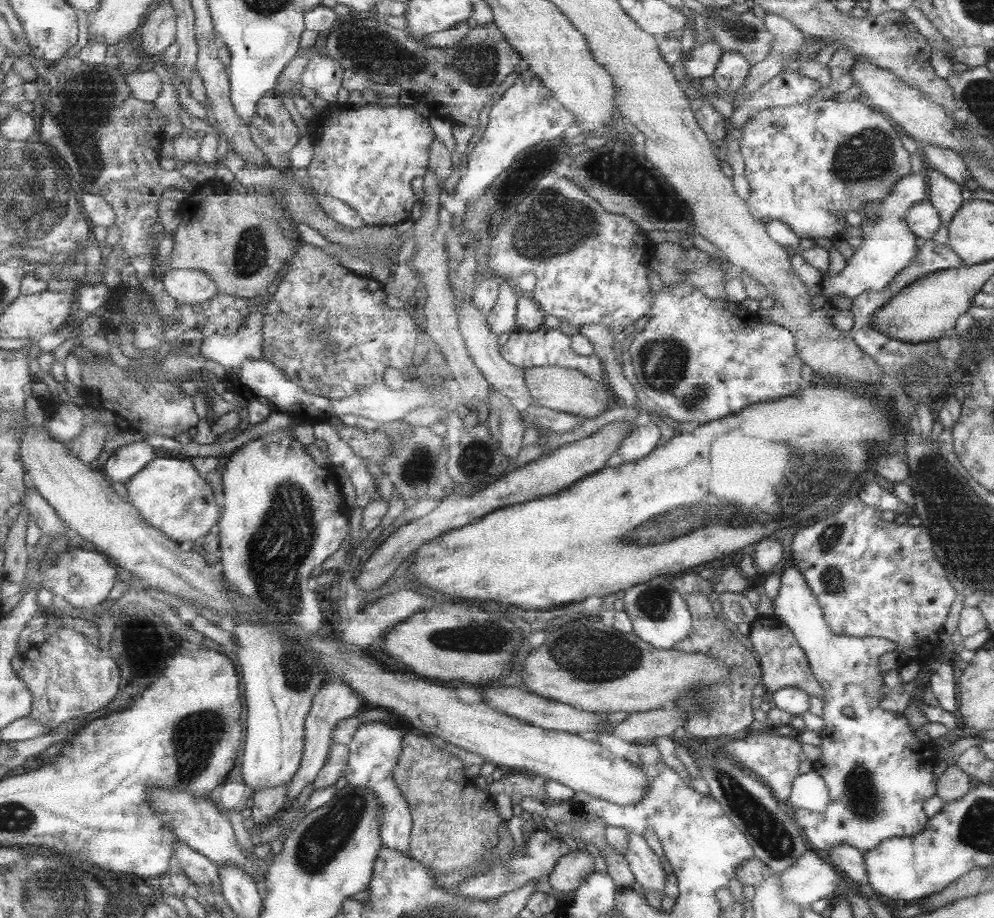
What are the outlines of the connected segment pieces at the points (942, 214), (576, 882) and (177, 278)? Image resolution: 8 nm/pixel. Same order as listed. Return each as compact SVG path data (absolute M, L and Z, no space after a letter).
M923 163L923 167L926 176L926 199L937 212L942 226L947 227L964 201L961 197L961 186L937 172L929 163Z
M580 846L578 851L560 858L556 868L549 875L548 882L557 892L567 894L581 886L587 886L587 878L593 873L595 873L595 858Z
M171 269L160 276L164 291L180 304L201 304L219 295L219 290L205 272L195 269Z

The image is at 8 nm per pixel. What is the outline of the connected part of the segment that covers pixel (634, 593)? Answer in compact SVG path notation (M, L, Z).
M658 576L630 587L622 598L625 603L624 611L634 624L633 632L659 650L671 650L676 644L686 640L692 631L692 612L689 610L688 601L674 587L673 582L664 576Z

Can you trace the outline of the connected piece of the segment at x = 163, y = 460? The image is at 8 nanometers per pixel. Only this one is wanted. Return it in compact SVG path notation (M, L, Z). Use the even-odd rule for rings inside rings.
M156 456L139 474L135 474L129 483L125 484L128 492L128 500L141 511L149 524L162 530L169 538L189 546L195 540L207 536L211 528L219 526L219 506L213 494L213 488L209 482L203 480L203 476L197 472L193 462L189 459L173 456Z

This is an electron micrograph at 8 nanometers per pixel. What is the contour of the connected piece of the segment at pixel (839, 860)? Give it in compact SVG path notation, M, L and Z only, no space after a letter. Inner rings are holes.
M837 845L831 847L824 857L837 868L845 881L853 880L857 884L865 884L868 880L862 853L846 845Z

